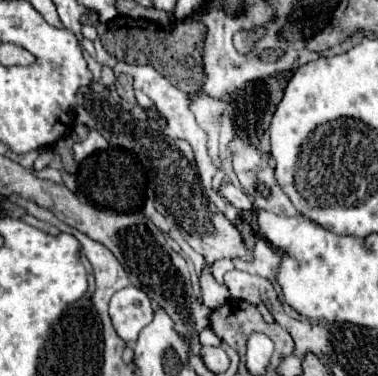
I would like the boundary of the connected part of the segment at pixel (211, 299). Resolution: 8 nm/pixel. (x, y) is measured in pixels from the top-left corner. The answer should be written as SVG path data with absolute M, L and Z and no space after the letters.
M207 270L199 274L199 288L201 288L201 300L207 308L219 308L221 304L225 304L225 300L229 300L227 288L215 282L215 278Z

